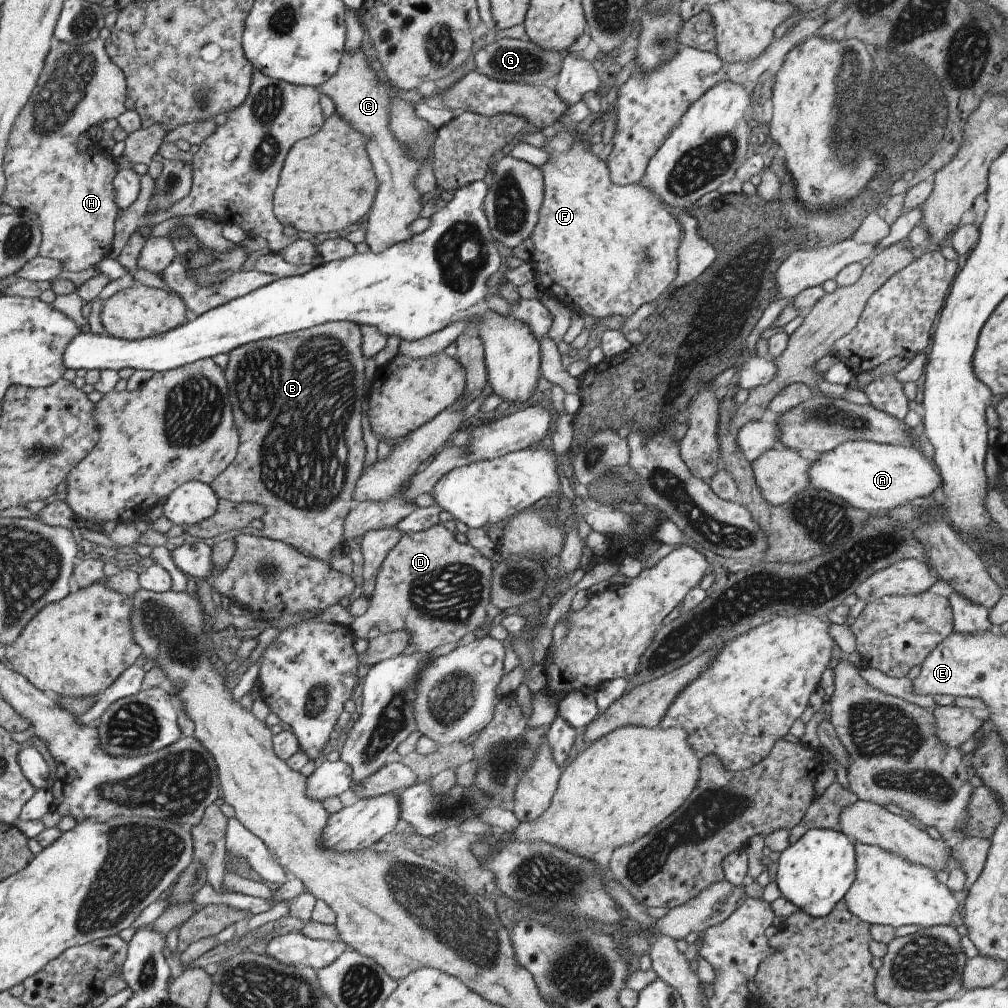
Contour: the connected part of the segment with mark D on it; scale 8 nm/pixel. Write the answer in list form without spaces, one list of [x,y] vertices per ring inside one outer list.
[[[440,522],[428,530],[419,533],[406,533],[400,542],[386,555],[378,569],[374,588],[369,599],[366,612],[353,620],[350,625],[353,636],[365,638],[369,630],[376,626],[381,633],[407,631],[409,644],[404,650],[406,654],[432,653],[434,650],[447,649],[474,633],[486,622],[491,604],[491,576],[494,562],[480,554],[468,543],[461,544]]]

